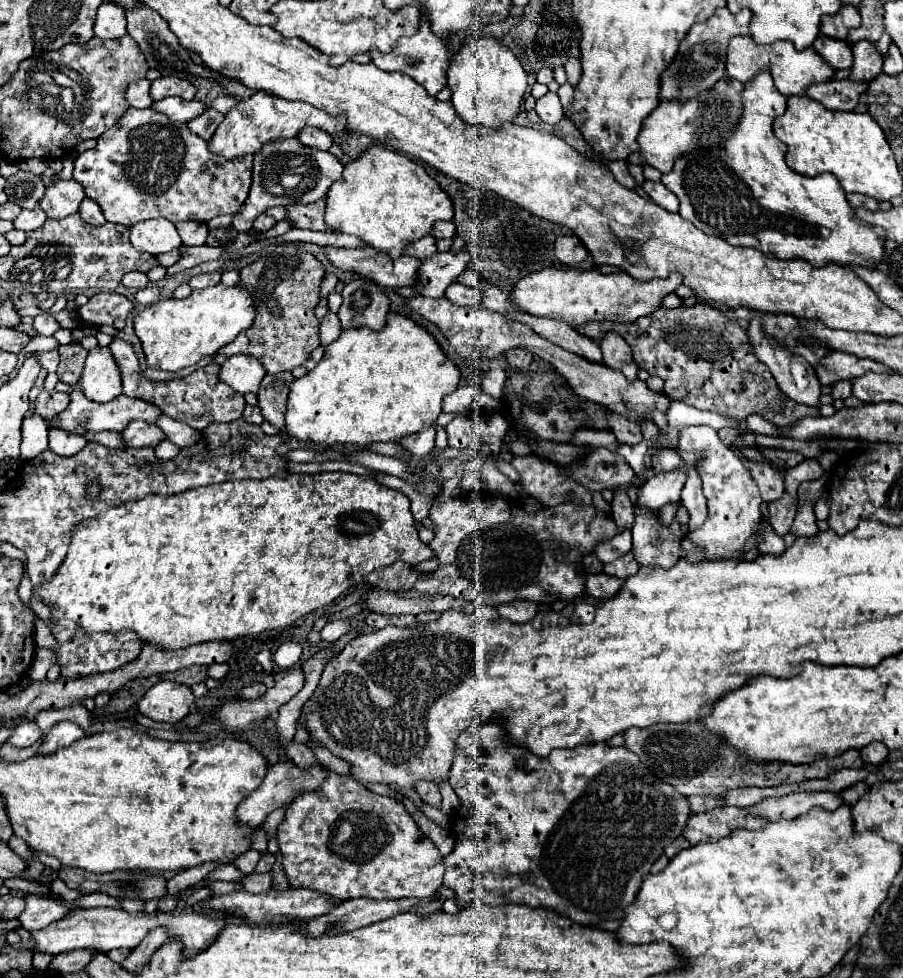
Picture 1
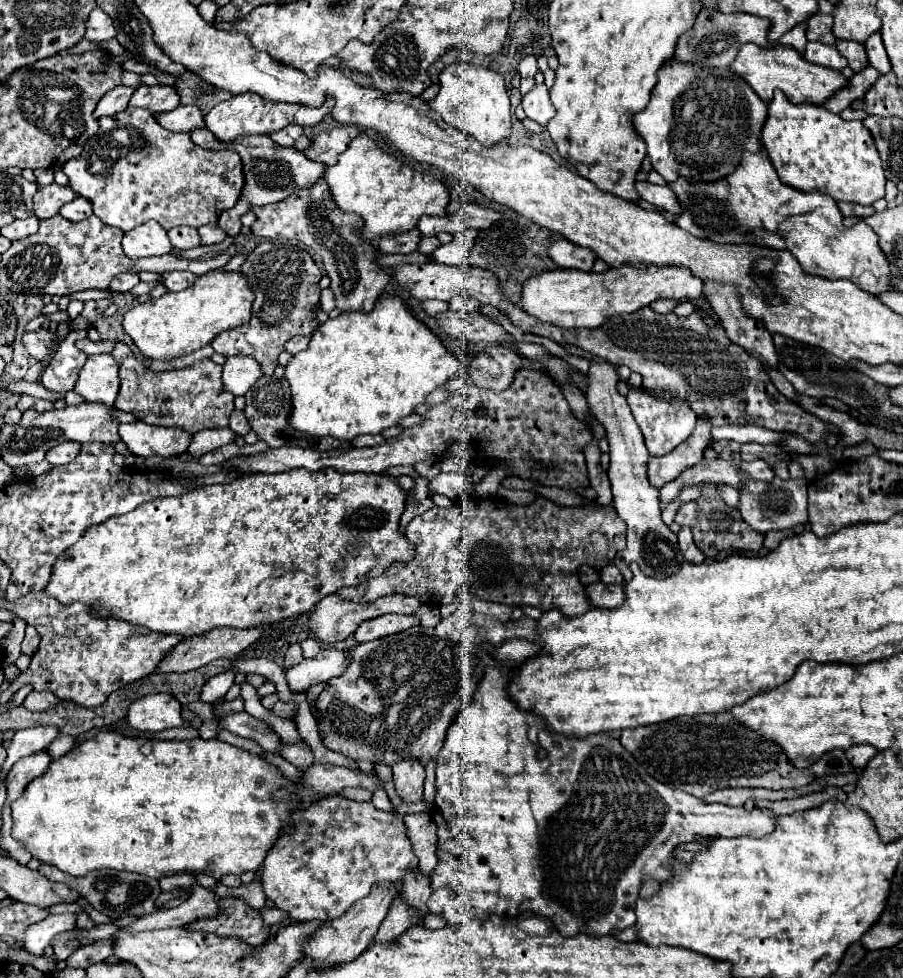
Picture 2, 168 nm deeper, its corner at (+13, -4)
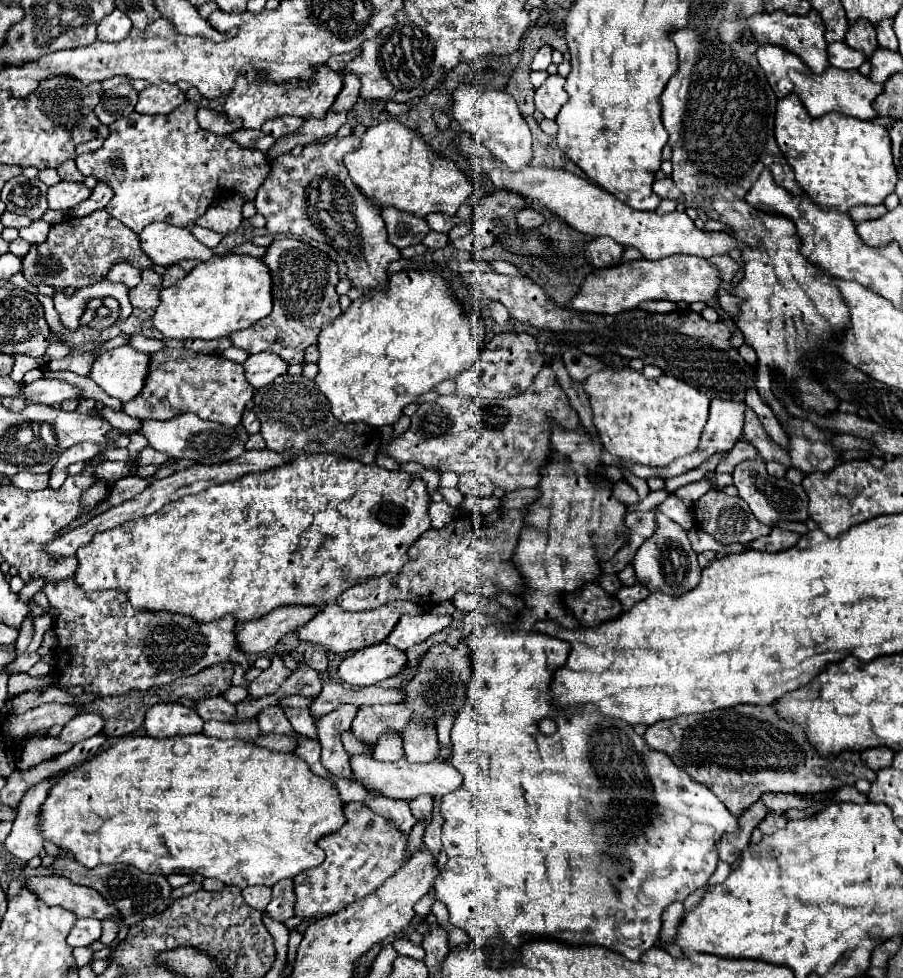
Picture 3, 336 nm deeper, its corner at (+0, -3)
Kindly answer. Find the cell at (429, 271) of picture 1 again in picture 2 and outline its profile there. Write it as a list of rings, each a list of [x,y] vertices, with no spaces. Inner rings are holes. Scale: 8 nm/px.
[[[465,229],[465,231],[457,233],[451,243],[441,245],[439,249],[435,249],[435,251],[431,253],[431,257],[437,259],[437,263],[463,265],[465,259],[469,257],[469,253],[471,253],[471,247],[473,247],[473,243],[475,243],[477,233],[479,233],[477,229]]]

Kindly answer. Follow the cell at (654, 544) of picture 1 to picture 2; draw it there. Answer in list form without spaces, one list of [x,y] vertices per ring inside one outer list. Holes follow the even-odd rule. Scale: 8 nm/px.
[[[593,361],[587,377],[589,377],[589,385],[587,385],[585,397],[589,403],[589,411],[605,427],[607,441],[611,447],[609,481],[613,491],[613,507],[617,515],[627,523],[627,547],[615,555],[615,565],[621,569],[625,581],[633,577],[629,569],[633,561],[639,565],[639,569],[645,575],[653,579],[667,579],[681,569],[685,559],[679,551],[677,535],[671,533],[671,529],[661,519],[659,491],[647,481],[647,461],[651,455],[645,447],[645,439],[629,411],[627,399],[617,391],[619,377],[615,373],[615,367],[605,361]]]

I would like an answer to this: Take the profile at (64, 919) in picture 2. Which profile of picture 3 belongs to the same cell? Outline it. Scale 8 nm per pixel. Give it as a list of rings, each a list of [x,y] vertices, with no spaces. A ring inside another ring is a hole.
[[[78,918],[68,934],[70,946],[88,946],[90,942],[98,940],[102,932],[100,920],[96,918]]]

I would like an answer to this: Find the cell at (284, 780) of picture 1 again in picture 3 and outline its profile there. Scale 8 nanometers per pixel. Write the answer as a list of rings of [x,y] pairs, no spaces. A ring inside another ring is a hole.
[[[352,756],[350,758],[350,766],[352,766],[352,780],[362,784],[368,790],[378,790],[384,796],[390,798],[404,798],[404,800],[412,800],[420,794],[432,794],[432,796],[444,796],[450,790],[454,790],[456,786],[460,786],[462,776],[458,774],[458,770],[454,770],[452,764],[446,762],[428,762],[428,764],[410,764],[404,758],[398,762],[380,762],[368,756]]]

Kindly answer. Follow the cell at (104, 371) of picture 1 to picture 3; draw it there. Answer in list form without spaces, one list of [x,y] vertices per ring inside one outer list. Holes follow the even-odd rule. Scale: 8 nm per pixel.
[[[120,346],[96,358],[88,374],[108,396],[120,402],[132,400],[144,386],[150,356],[130,346]]]

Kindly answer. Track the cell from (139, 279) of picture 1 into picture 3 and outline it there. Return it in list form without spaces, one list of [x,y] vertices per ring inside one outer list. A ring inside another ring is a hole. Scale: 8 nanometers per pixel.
[[[118,264],[118,266],[114,266],[114,268],[108,272],[106,280],[110,280],[110,282],[118,282],[118,284],[124,284],[124,286],[128,286],[128,288],[134,288],[134,286],[140,284],[140,270],[134,268],[134,266]]]

